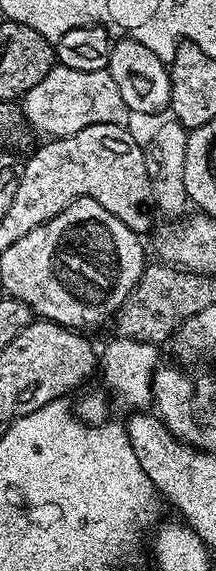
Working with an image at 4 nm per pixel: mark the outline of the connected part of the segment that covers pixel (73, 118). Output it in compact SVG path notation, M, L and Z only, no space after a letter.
M55 64L40 83L29 89L21 98L20 112L25 124L42 131L43 138L67 137L93 125L125 126L130 119L127 105L113 82L109 70L72 71L72 67Z

